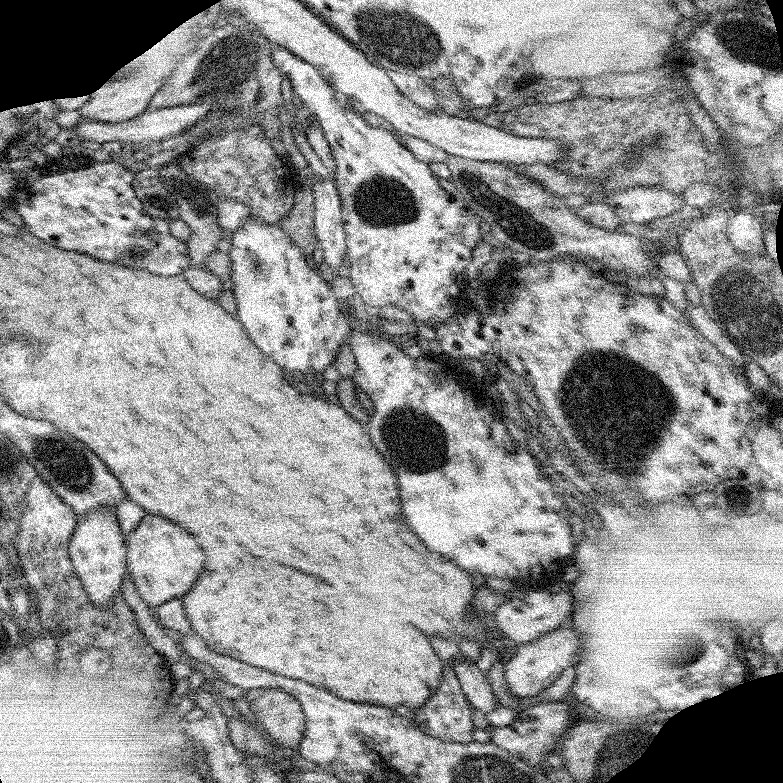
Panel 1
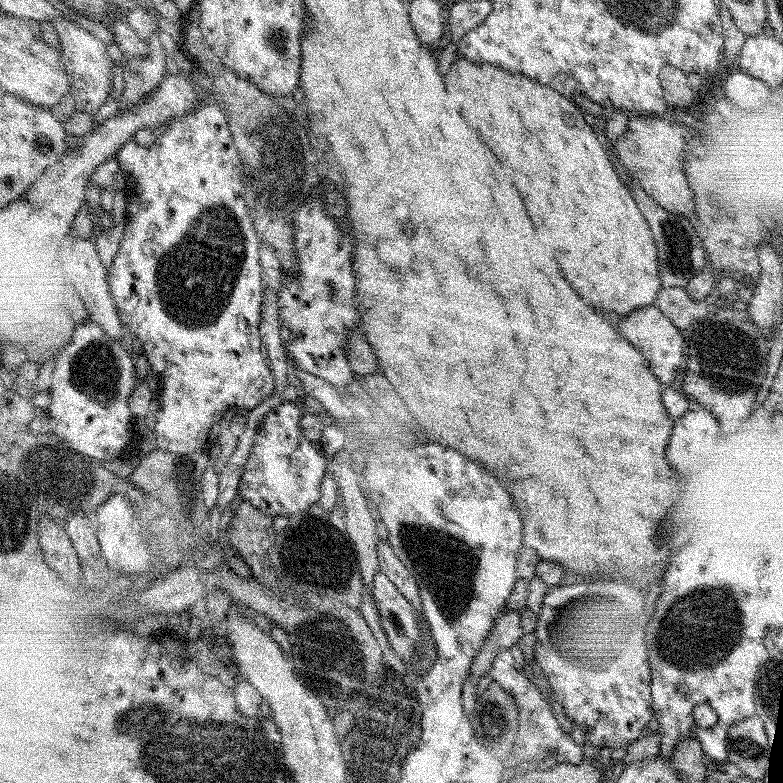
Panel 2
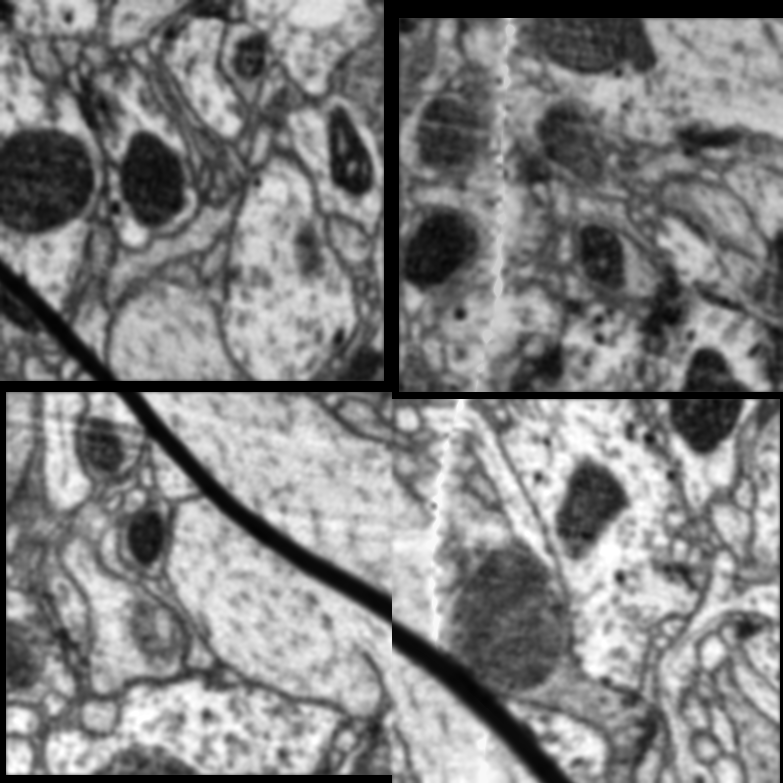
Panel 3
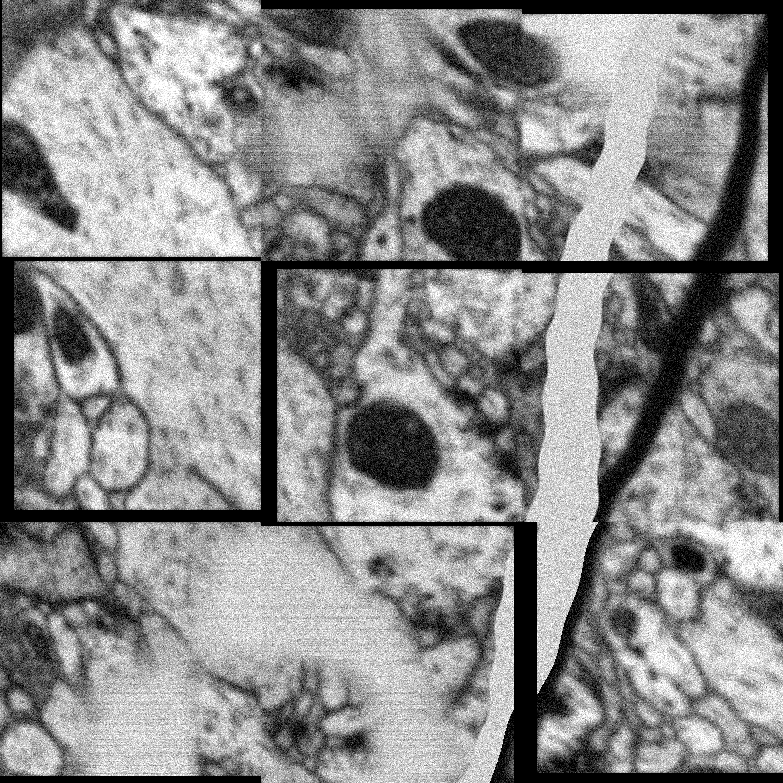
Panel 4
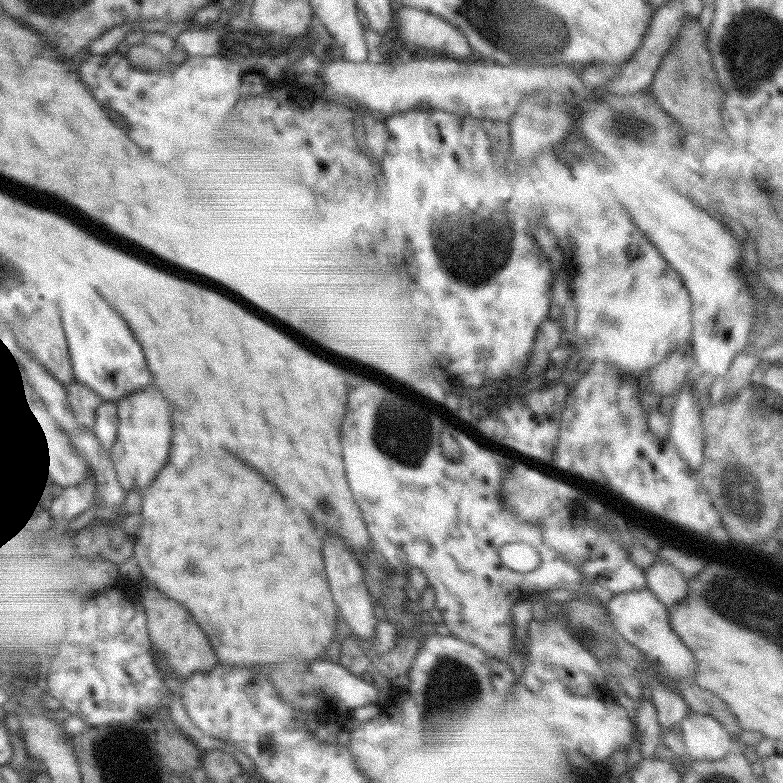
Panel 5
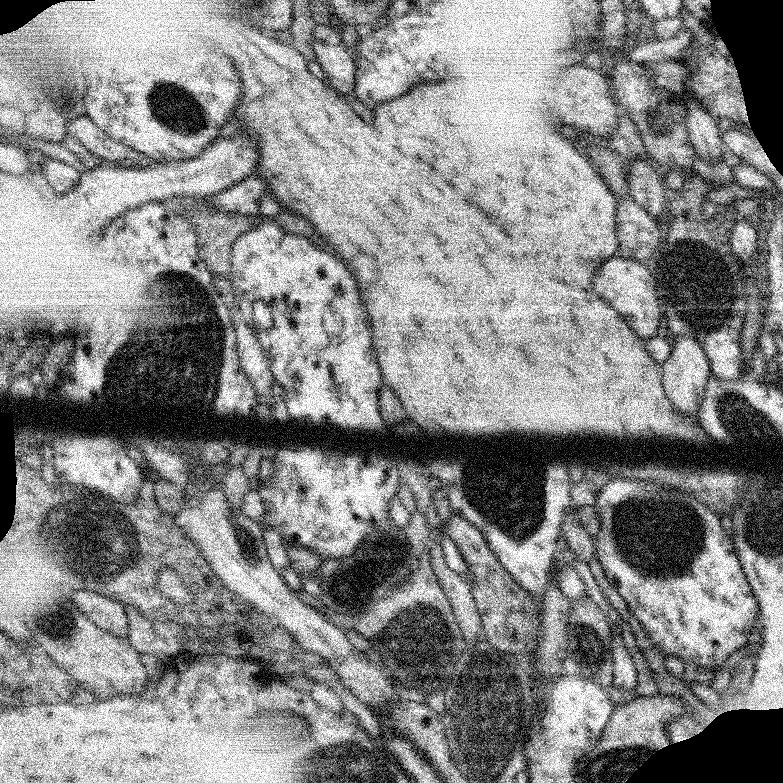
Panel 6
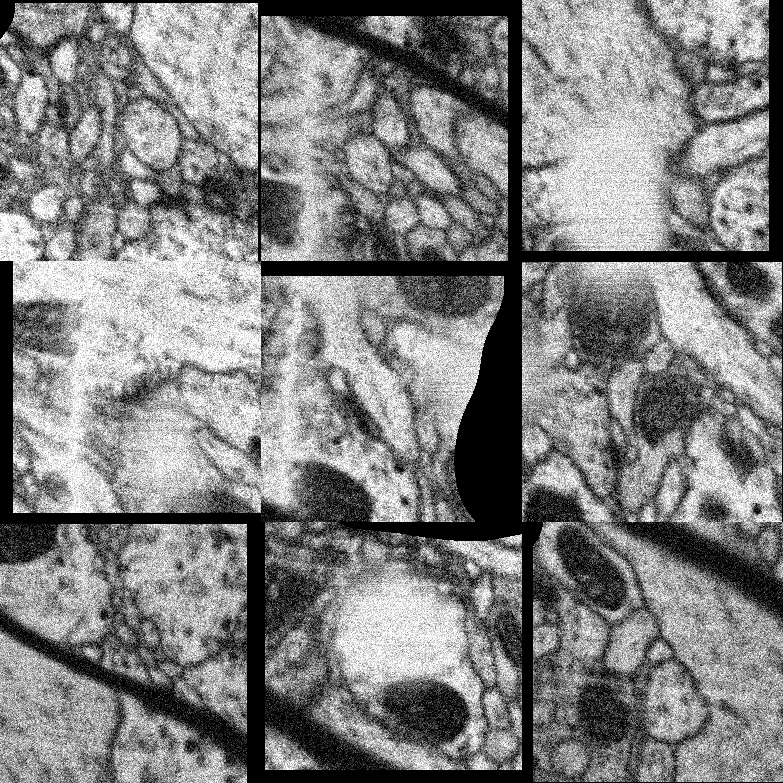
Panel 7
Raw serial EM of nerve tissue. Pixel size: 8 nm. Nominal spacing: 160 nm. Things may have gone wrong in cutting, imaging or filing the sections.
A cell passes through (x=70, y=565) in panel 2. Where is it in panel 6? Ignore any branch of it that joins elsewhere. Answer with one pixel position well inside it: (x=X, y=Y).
(x=112, y=615)

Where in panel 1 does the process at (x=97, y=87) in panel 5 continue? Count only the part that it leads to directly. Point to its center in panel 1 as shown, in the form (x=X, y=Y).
(x=90, y=210)

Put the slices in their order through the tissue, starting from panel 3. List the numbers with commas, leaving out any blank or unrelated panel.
3, 2, 6, 7, 1, 4, 5

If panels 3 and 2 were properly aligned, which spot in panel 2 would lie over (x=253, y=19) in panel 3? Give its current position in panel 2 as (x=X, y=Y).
(x=478, y=763)

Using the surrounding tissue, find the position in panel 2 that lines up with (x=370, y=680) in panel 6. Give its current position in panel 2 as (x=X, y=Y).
(x=282, y=673)

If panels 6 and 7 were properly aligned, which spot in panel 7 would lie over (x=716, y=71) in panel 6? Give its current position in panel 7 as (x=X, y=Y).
(x=5, y=134)

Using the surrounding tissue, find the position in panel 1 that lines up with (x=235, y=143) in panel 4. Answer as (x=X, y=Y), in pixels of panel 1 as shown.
(x=176, y=234)

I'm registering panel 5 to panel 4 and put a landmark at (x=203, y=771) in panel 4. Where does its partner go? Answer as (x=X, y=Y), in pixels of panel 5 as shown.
(x=200, y=750)

